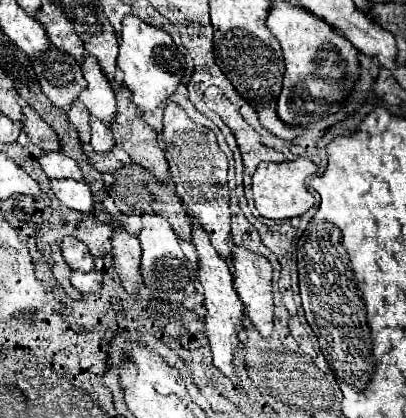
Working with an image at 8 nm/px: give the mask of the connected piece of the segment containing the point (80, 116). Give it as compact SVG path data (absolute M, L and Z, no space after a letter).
M77 100L77 102L71 104L71 108L69 108L69 112L67 112L67 118L69 118L69 122L77 128L81 142L87 144L87 142L89 142L89 136L91 136L91 128L89 128L91 114L89 114L89 110Z

